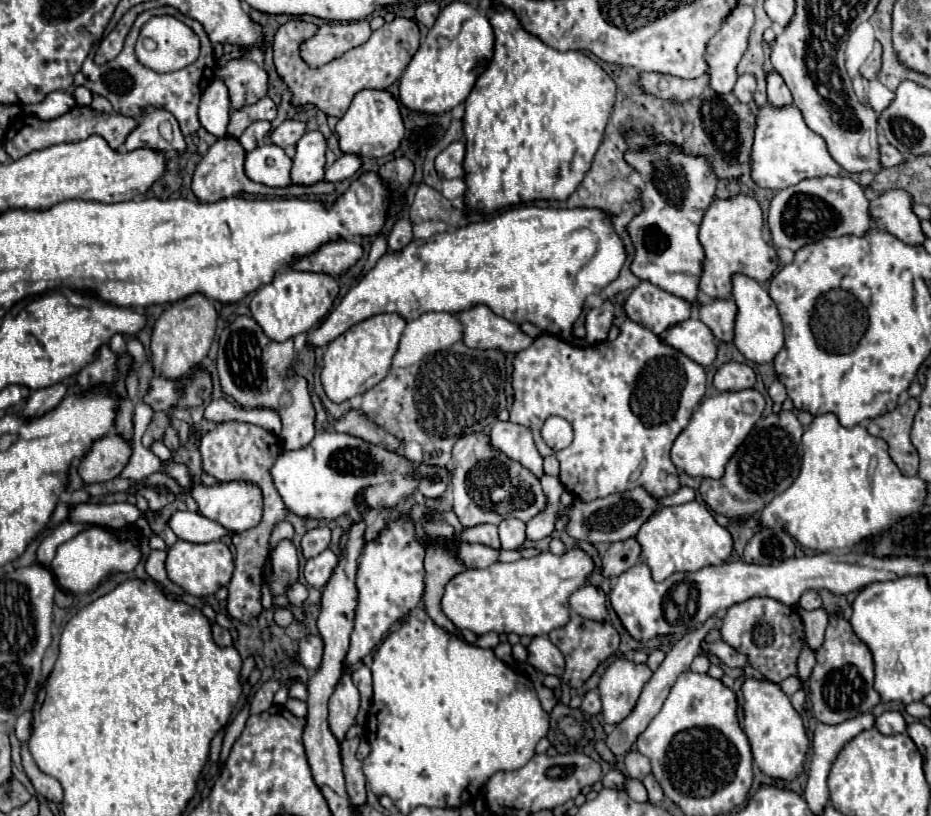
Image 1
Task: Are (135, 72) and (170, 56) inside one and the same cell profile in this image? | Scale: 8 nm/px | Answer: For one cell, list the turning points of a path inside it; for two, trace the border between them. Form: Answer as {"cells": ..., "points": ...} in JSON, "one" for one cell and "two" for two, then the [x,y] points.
{"cells":"two","points":[[137,57],[145,67],[149,67],[149,69],[159,73],[181,70],[183,67],[190,66],[198,58]]}

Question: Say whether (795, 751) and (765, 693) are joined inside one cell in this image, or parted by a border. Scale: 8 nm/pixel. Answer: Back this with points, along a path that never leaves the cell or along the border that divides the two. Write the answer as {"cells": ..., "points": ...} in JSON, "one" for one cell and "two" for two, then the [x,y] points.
{"cells":"one","points":[[757,699]]}

